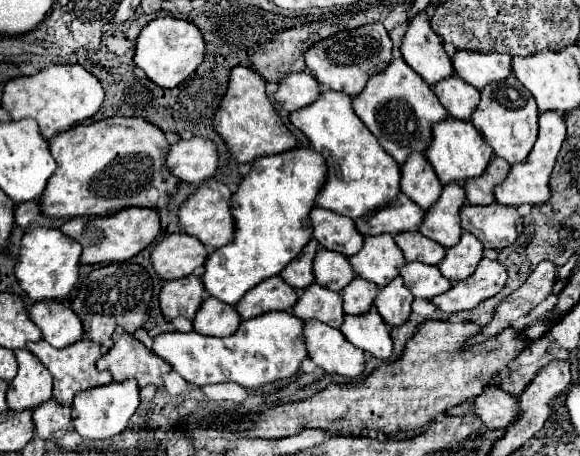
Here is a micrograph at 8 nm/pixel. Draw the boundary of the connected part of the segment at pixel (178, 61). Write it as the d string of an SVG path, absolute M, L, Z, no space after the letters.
M161 16L151 20L137 36L135 42L135 56L133 62L137 68L145 72L145 76L161 86L161 88L175 88L181 84L195 68L203 62L205 56L205 42L199 28L187 20L179 20L173 16Z

